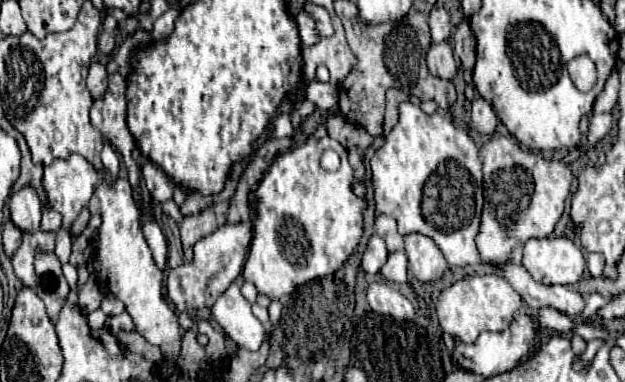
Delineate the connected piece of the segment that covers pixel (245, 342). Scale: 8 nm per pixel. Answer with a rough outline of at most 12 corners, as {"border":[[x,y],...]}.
{"border":[[233,282],[213,304],[213,320],[245,350],[265,330]]}

